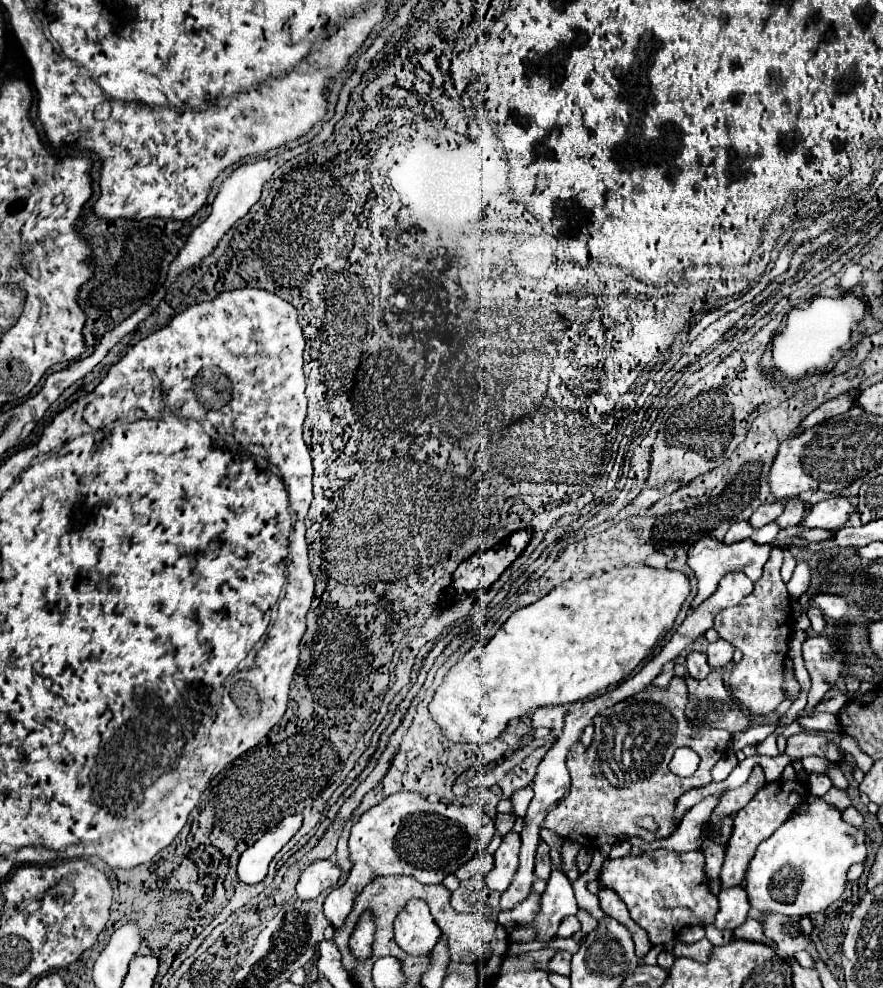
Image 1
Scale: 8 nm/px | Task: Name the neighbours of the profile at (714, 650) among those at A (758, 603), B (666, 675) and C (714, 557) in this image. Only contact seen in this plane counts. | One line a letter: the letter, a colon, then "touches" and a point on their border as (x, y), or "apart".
A: touches (728, 641)
B: apart
C: apart

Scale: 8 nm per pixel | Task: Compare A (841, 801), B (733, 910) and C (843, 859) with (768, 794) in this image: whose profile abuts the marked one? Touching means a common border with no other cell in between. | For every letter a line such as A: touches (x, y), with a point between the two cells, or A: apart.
A: apart
B: touches (731, 886)
C: touches (761, 842)

